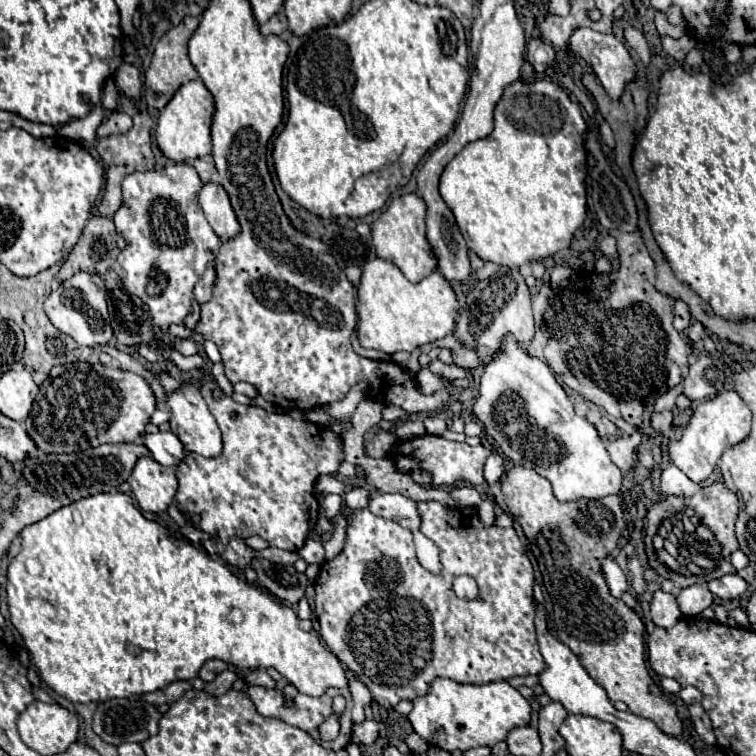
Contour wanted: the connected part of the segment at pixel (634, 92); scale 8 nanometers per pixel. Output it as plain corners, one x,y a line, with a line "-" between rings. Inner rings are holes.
584,75
584,77
582,77
582,83
584,83
584,87
592,93
598,111
602,113
602,117
608,121
608,125
610,125
612,131
614,131
614,137
616,137
616,147
614,147
616,159
614,159
614,161
616,161
616,165
620,167
620,171
634,171
634,169
632,169
632,153
634,153
634,147
636,147
636,143
638,143
638,133
644,131
644,127
646,127
646,117
648,117
648,109
646,109
648,91
644,89
644,83
642,83
642,81
630,83
618,103
614,103
614,101
606,95
604,87
600,87
600,83
598,83
598,79
596,79
594,75

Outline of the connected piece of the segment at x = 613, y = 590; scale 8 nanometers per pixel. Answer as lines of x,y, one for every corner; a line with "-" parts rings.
606,557
606,559
602,561
602,573
604,573
604,579
606,579
606,583
608,583
610,595
620,597
620,595
628,589
626,575
624,575
624,571
616,565
616,561
614,561
612,557

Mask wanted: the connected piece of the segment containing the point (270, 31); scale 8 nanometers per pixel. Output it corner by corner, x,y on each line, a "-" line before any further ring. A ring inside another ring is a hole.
282,13
274,15
268,23
264,23
260,27
260,33
262,35
282,35
286,31
286,17

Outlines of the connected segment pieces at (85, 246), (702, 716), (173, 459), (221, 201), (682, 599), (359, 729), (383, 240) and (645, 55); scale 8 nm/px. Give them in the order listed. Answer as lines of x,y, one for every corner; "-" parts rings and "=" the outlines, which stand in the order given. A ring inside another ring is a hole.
92,217
88,225
84,227
80,241
68,255
68,259
62,263
58,271
58,281
66,281
78,271
94,273
94,275
106,275
106,271
112,269
118,257
118,235
114,231
112,219
106,217
-
108,233
110,233
110,249
108,249
=
692,703
692,705
688,705
688,709
690,709
690,719
692,719
694,727
696,727
696,733
702,737
704,743
714,745
716,739
714,739
714,733
712,733
712,723
710,723
706,711
702,709
702,705
700,703
=
172,431
146,433
144,445
150,451
150,457
160,465
178,465
184,455
184,447
=
216,181
204,183
198,193
198,201
200,201
200,207
202,207
210,227
222,241
238,235
240,227
238,227
236,215
230,207
230,199
220,183
216,183
=
692,585
680,591
678,599
678,607
682,611
684,617
696,617
700,615
706,607
712,605
712,593
706,585
=
366,719
360,724
353,725
351,741
357,745
371,745
375,742
378,735
378,722
=
416,193
396,197
390,203
380,219
372,223
372,241
376,255
394,263
412,283
420,283
424,277
438,271
438,257
426,239
426,203
=
630,27
630,29
624,31
624,37
626,37
630,49
638,55
638,59
640,59
644,65
648,65
648,63
650,63
650,49
648,49
648,45
646,45
644,35
642,35
638,29

